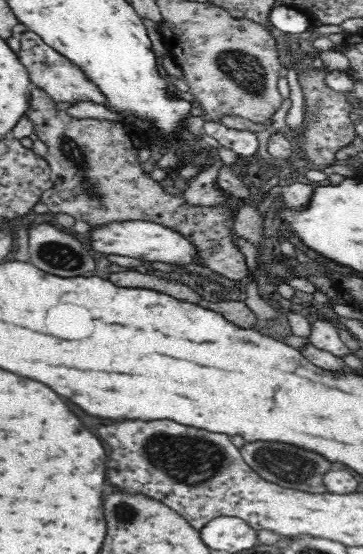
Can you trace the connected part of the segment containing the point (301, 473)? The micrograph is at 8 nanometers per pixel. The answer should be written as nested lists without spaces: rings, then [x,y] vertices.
[[[247,443],[241,447],[243,459],[245,463],[263,479],[263,481],[271,481],[283,489],[295,489],[295,491],[303,491],[303,493],[327,493],[325,489],[325,473],[331,469],[331,463],[311,451],[293,447],[293,445],[285,445],[285,443]]]

